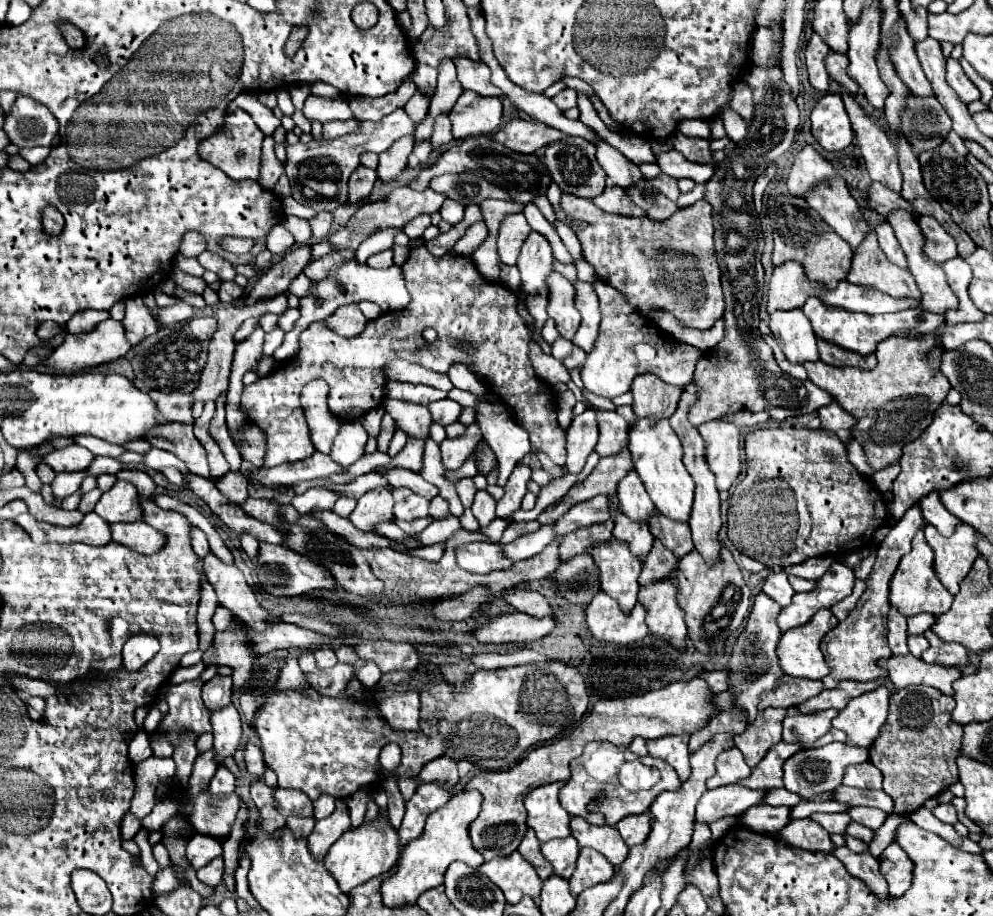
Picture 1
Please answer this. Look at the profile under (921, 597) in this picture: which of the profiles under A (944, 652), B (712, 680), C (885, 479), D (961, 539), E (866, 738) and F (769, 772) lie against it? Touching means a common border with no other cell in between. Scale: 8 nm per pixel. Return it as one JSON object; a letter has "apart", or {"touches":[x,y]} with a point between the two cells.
{"A":"apart","B":"apart","C":"apart","D":{"touches":[933,566]},"E":"apart","F":"apart"}

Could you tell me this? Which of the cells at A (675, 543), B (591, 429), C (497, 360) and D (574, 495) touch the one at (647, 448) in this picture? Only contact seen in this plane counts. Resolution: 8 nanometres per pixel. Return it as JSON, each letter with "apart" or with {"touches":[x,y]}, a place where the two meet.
{"A":{"touches":[669,516]},"B":"apart","C":"apart","D":{"touches":[630,456]}}

